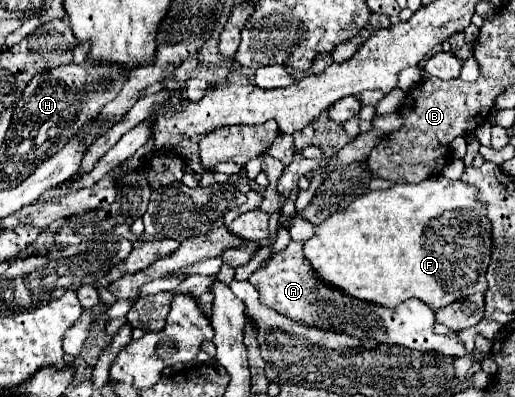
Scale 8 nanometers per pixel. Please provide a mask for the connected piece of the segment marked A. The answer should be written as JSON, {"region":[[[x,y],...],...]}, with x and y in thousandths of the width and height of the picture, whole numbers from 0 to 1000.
{"region":[[[565,605],[561,620],[546,635],[534,635],[518,670],[499,675],[487,695],[487,715],[499,725],[507,746],[507,766],[538,781],[542,791],[588,811],[596,821],[658,836],[674,846],[689,846],[693,856],[736,856],[748,866],[771,866],[798,882],[849,882],[864,897],[903,897],[903,877],[895,856],[876,846],[849,846],[841,836],[841,791],[829,766],[817,756],[786,756],[767,776],[744,776],[740,766],[713,766],[709,756],[689,756],[658,725],[643,725],[643,715],[627,715],[619,695],[612,695],[608,675],[600,675],[596,650],[588,645],[588,610]]]}

